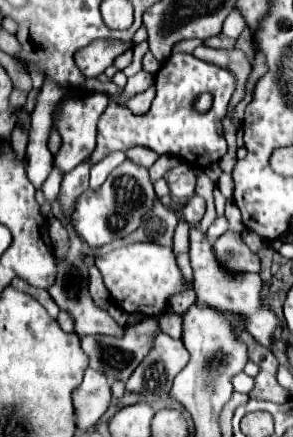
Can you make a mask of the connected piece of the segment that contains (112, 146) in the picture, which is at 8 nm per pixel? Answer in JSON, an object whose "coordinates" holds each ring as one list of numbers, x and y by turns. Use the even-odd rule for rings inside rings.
{"coordinates":[[187,53,171,55,157,73,157,95,151,109,143,117,133,115,127,107,109,103,99,121,97,147,91,153,91,161,97,163,111,151,127,151,133,145,143,145,159,155,169,153,195,167,205,169,227,153,223,119,227,117,227,107,235,93,235,85,237,77,219,65,201,61],[201,93,209,93,213,97,213,105,207,113,199,113,193,105]]}

